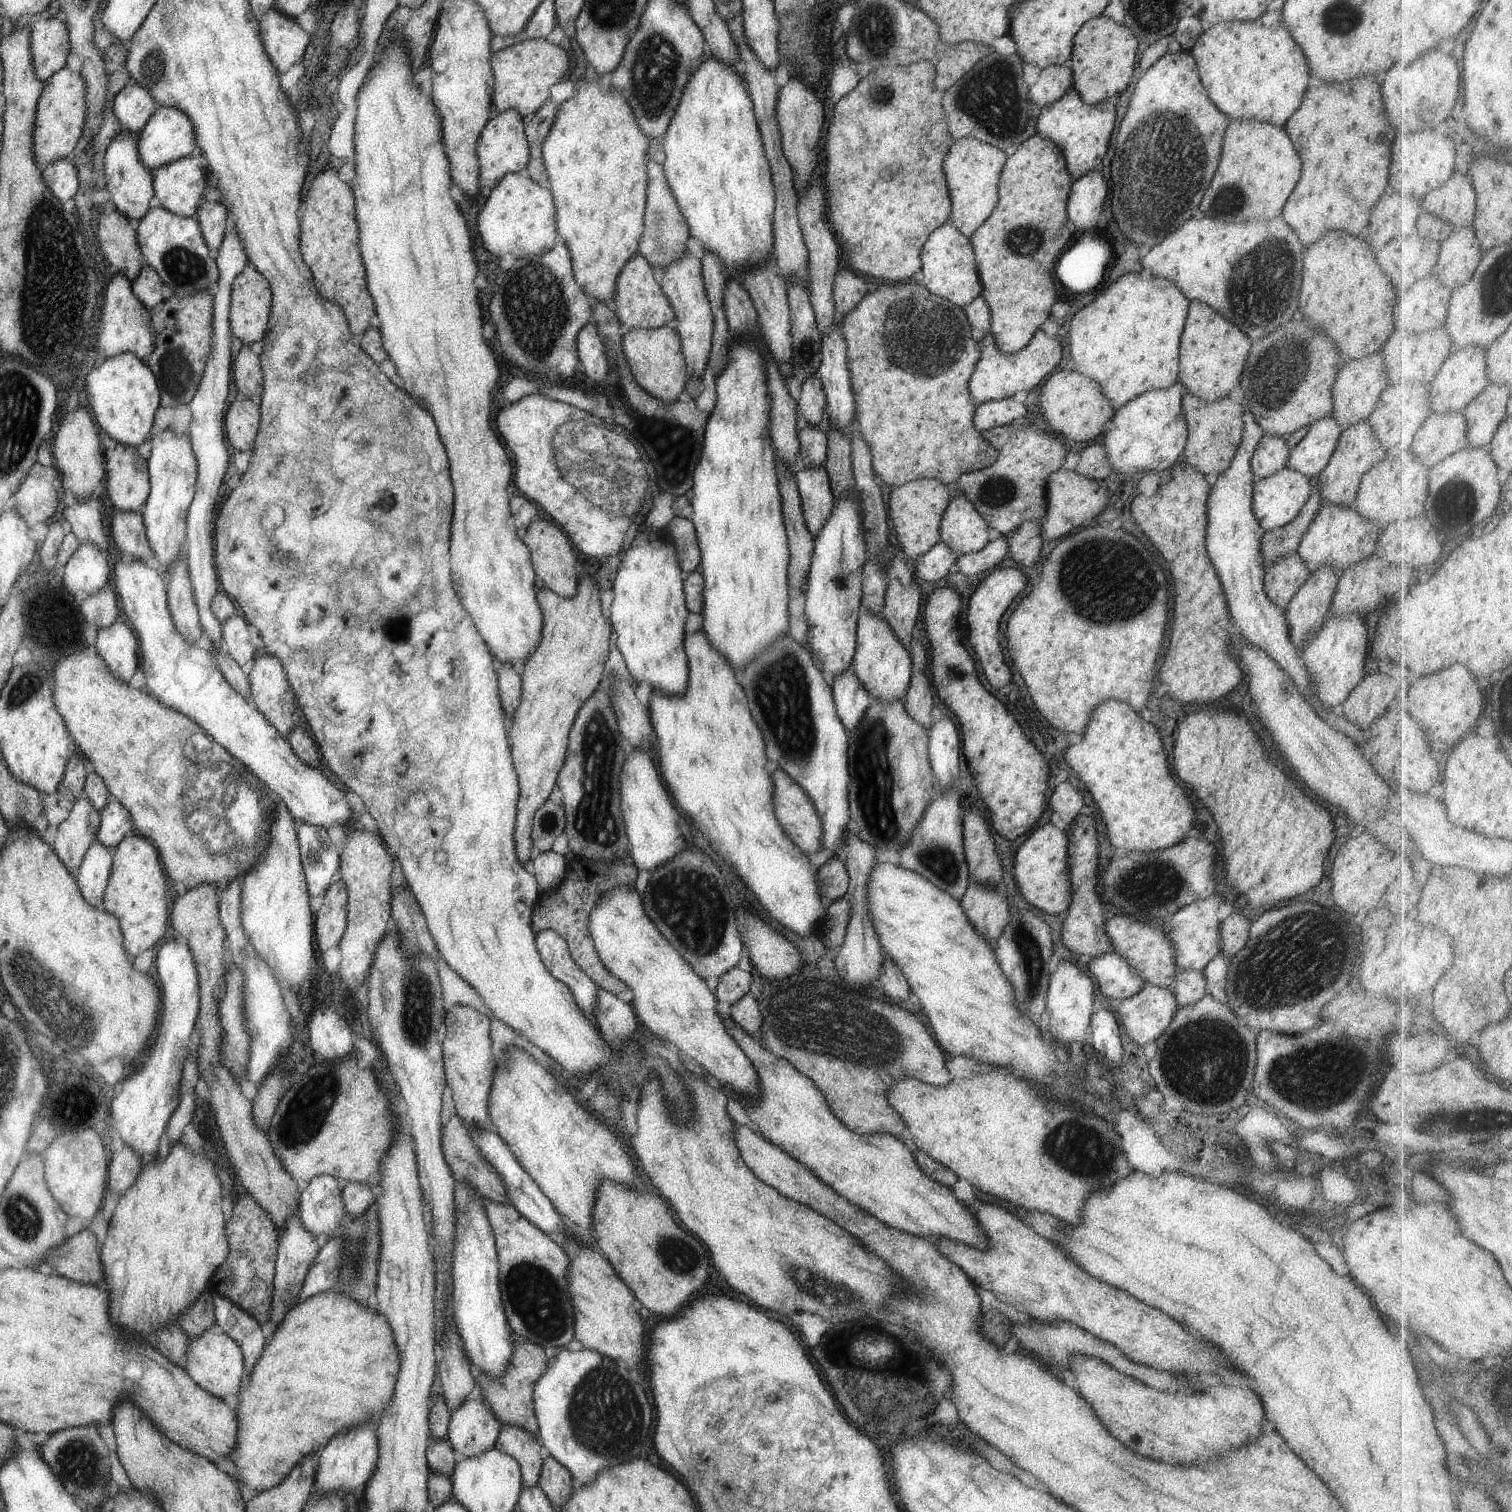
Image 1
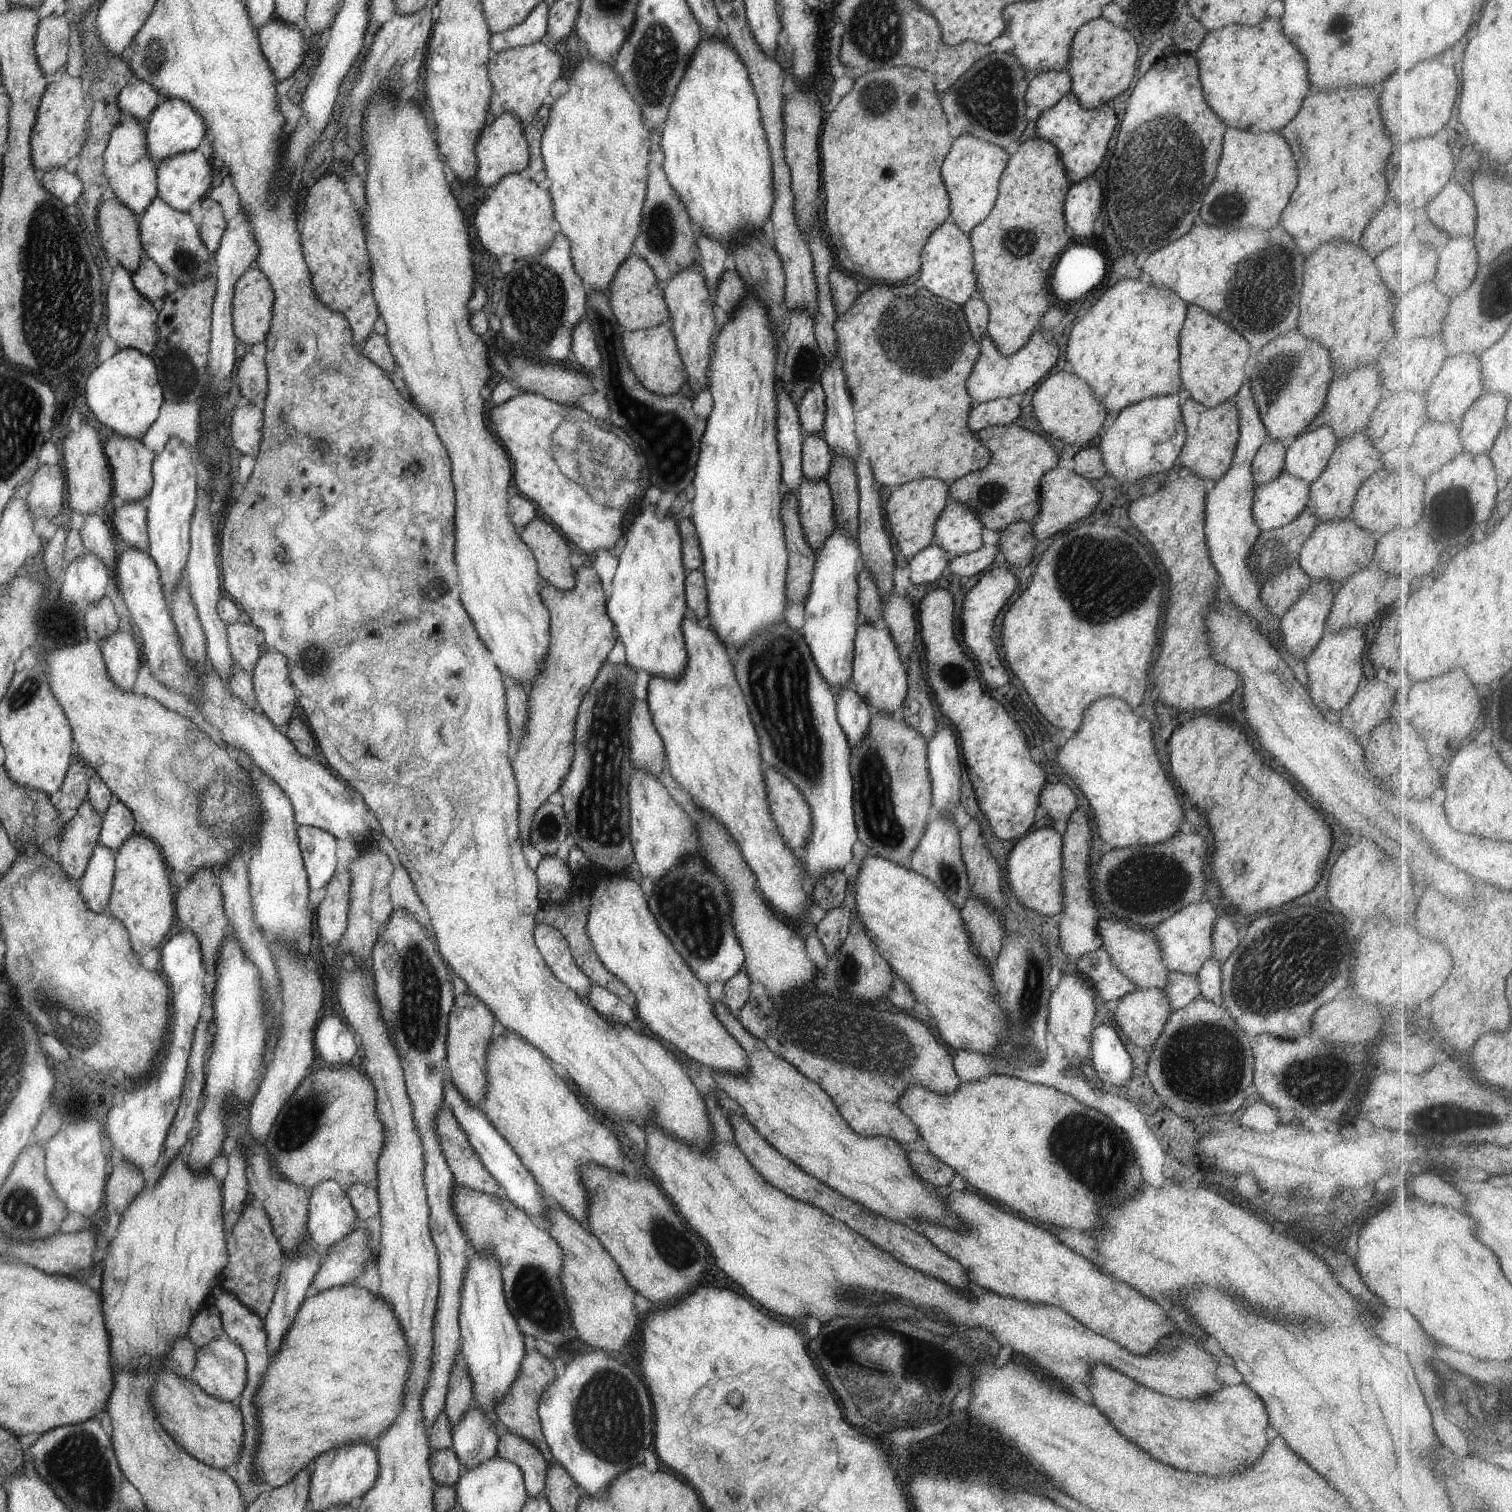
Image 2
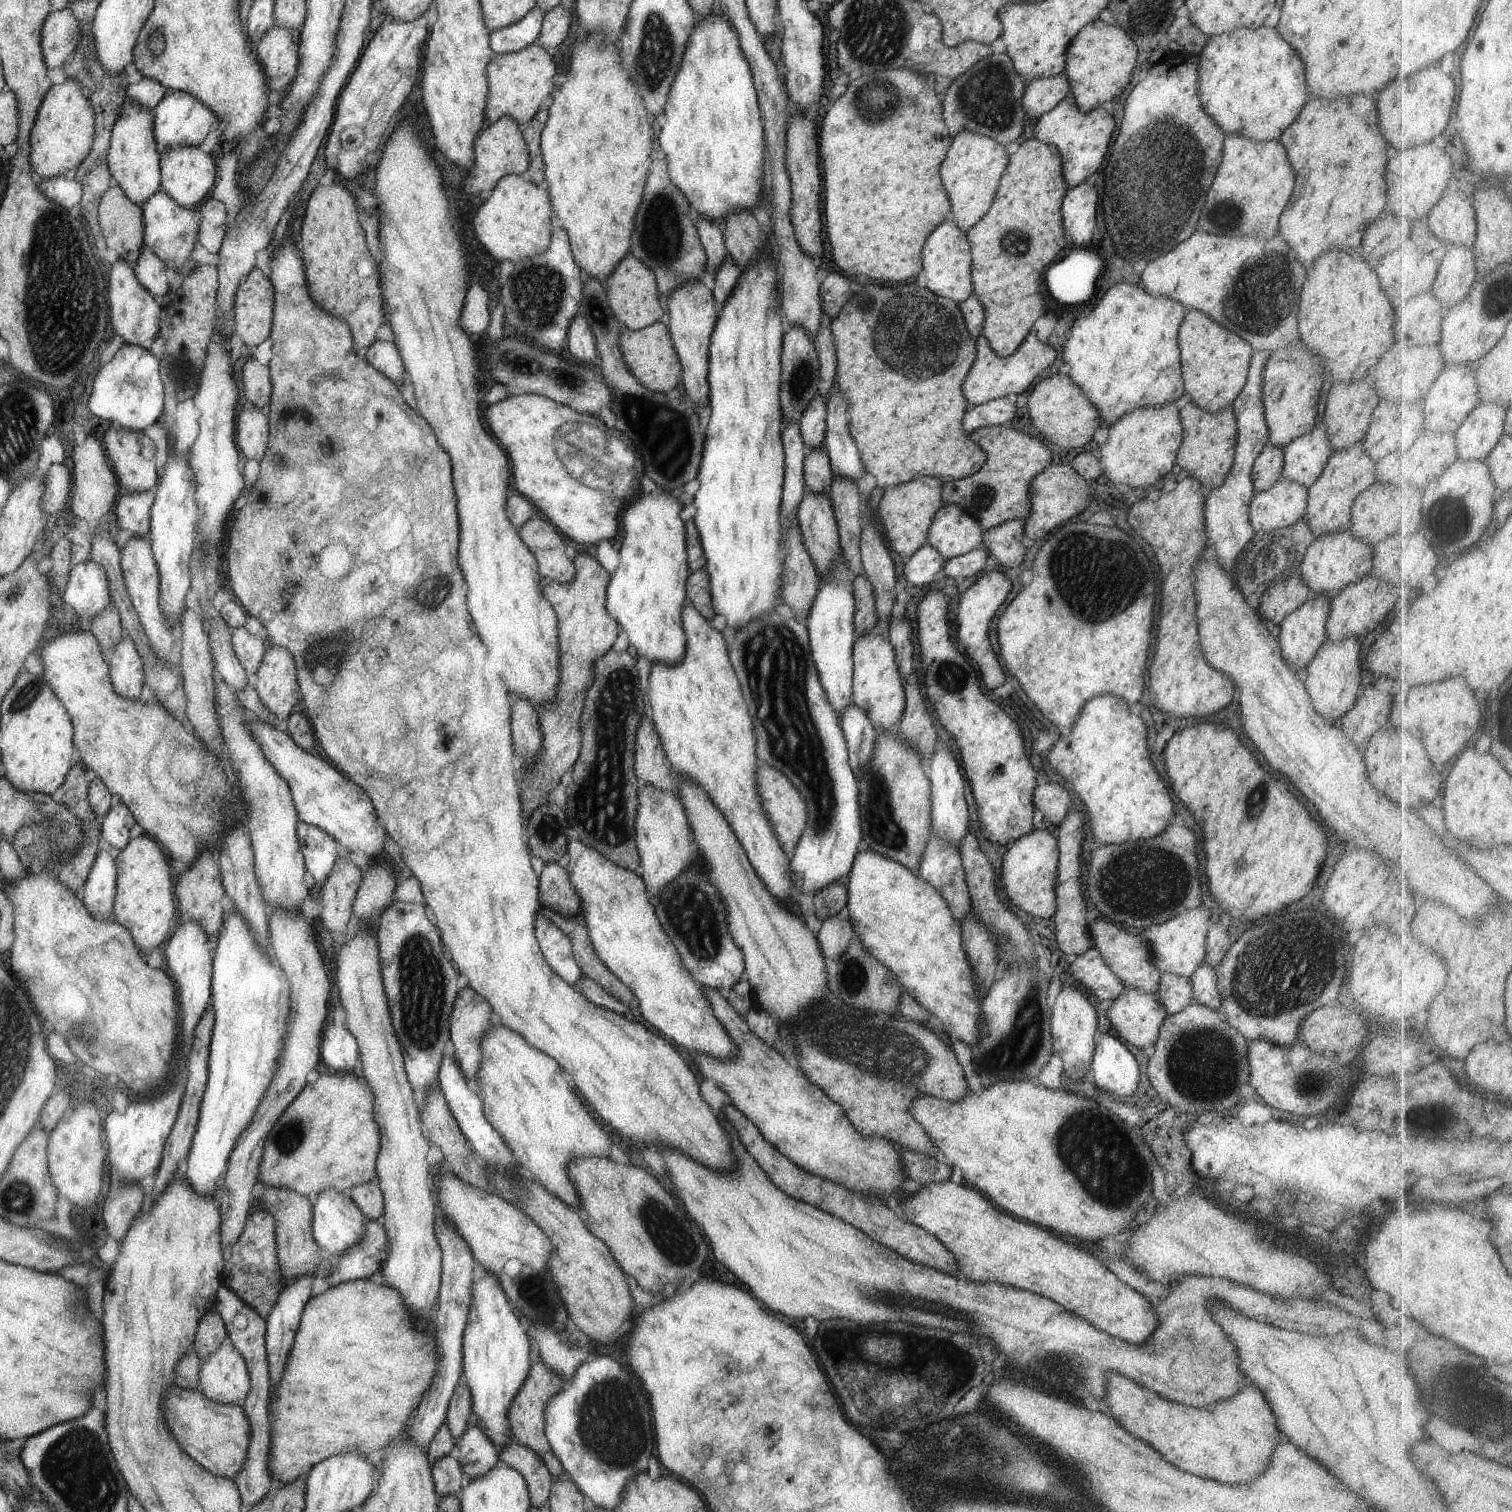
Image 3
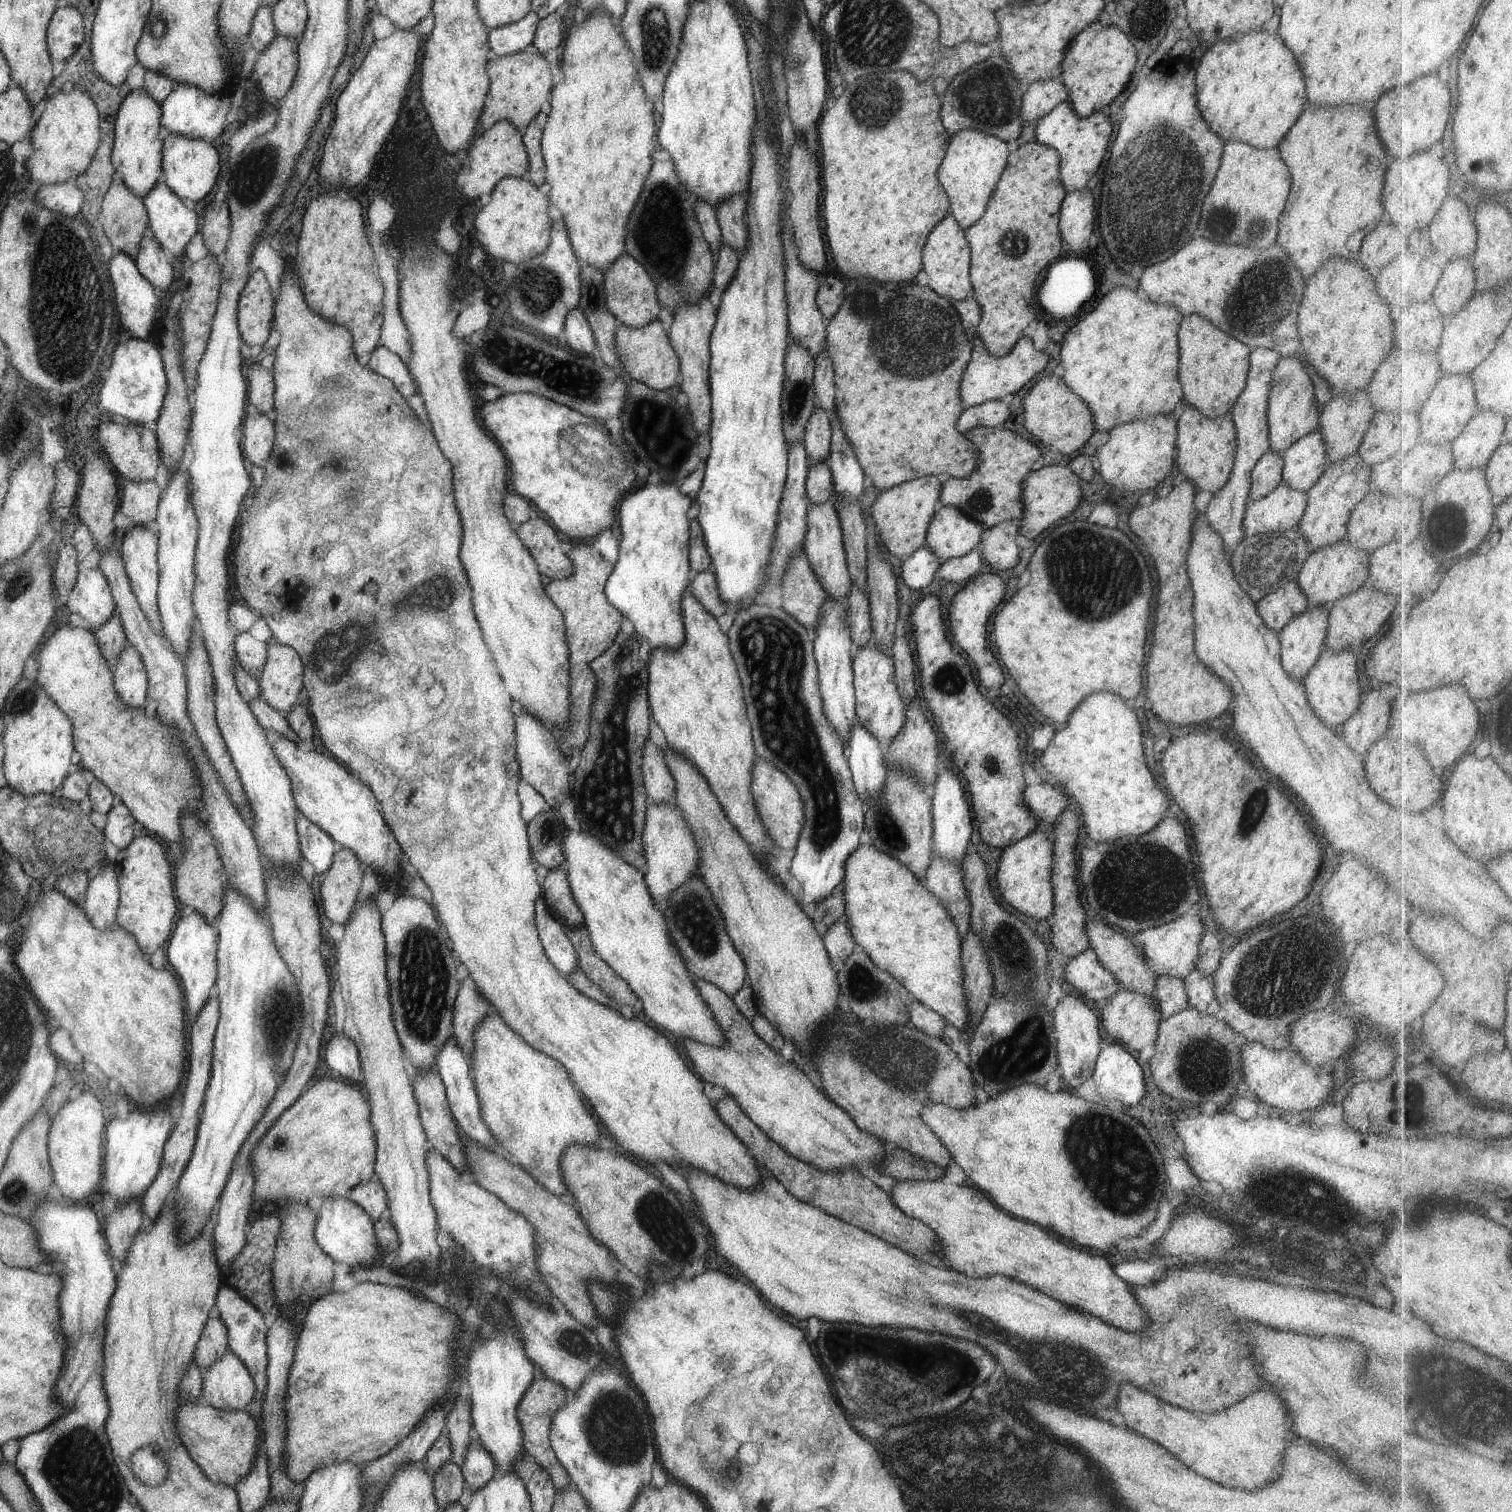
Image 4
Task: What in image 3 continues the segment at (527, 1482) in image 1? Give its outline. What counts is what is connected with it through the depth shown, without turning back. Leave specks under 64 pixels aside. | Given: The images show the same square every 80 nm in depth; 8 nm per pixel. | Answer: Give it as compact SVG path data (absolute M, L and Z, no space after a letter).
M514 1440L506 1447L502 1447L500 1462L506 1463L525 1477L532 1506L536 1508L549 1506L549 1496L555 1480L538 1453Z

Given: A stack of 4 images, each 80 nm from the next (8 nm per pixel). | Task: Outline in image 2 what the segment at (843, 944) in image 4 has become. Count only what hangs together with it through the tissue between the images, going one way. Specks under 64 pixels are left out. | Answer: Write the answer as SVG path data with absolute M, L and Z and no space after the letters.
M848 907L829 910L824 919L817 924L818 936L828 954L837 954L841 944L849 935L852 913Z

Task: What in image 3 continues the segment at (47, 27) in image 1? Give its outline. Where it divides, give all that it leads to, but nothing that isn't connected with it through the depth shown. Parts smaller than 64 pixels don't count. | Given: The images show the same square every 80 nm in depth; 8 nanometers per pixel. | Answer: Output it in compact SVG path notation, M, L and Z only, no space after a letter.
M70 7L52 12L41 32L43 55L49 68L58 68L78 46L78 20Z

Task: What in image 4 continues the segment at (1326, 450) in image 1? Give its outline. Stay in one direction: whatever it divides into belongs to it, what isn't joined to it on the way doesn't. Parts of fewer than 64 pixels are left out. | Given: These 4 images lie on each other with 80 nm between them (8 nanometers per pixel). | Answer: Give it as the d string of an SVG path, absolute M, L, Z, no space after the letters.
M1320 430L1303 436L1280 455L1283 460L1281 475L1284 484L1303 493L1318 482L1328 466Z

